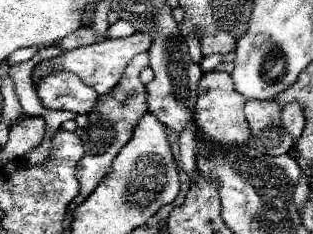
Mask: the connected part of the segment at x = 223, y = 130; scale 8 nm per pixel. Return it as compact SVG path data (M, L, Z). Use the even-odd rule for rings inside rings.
M208 71L202 75L198 83L198 109L196 109L196 125L198 131L208 139L222 145L238 145L248 143L248 123L244 119L244 103L246 99L238 95L232 87L230 73L224 71Z

